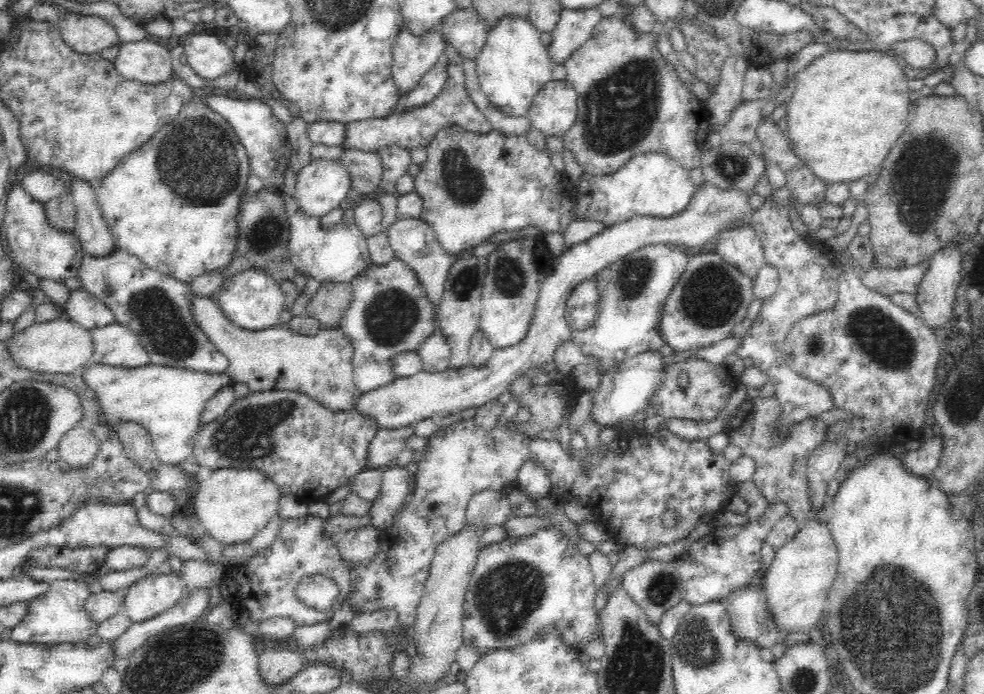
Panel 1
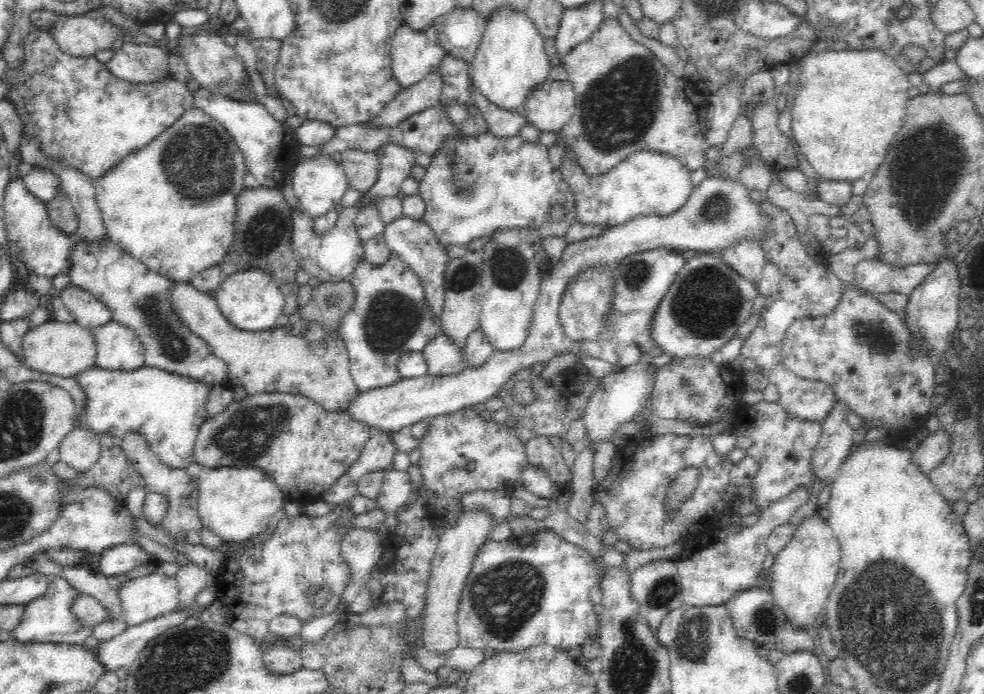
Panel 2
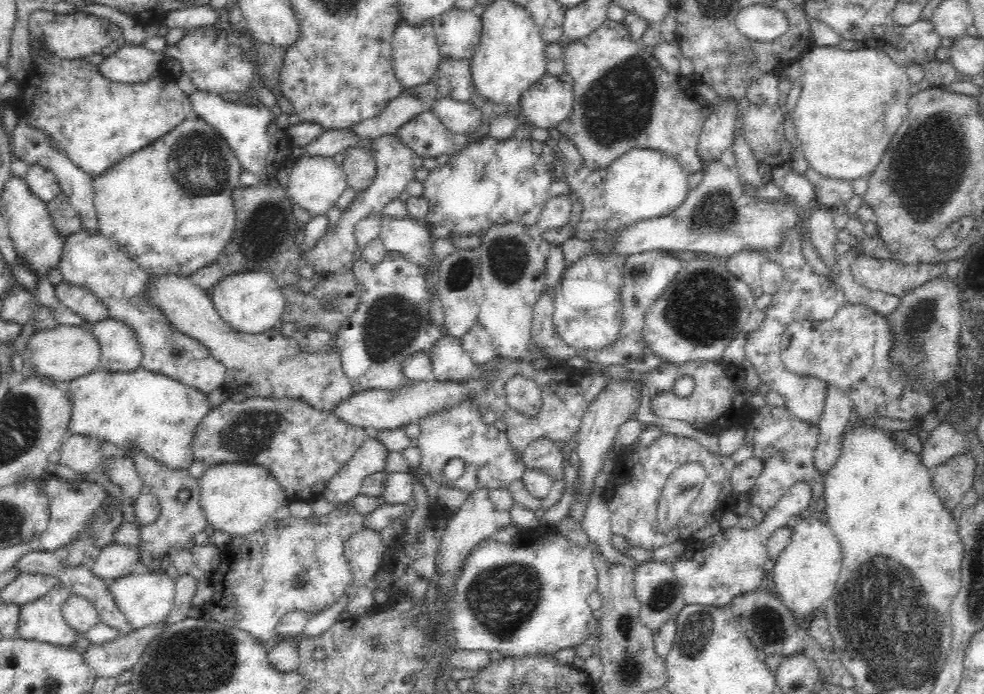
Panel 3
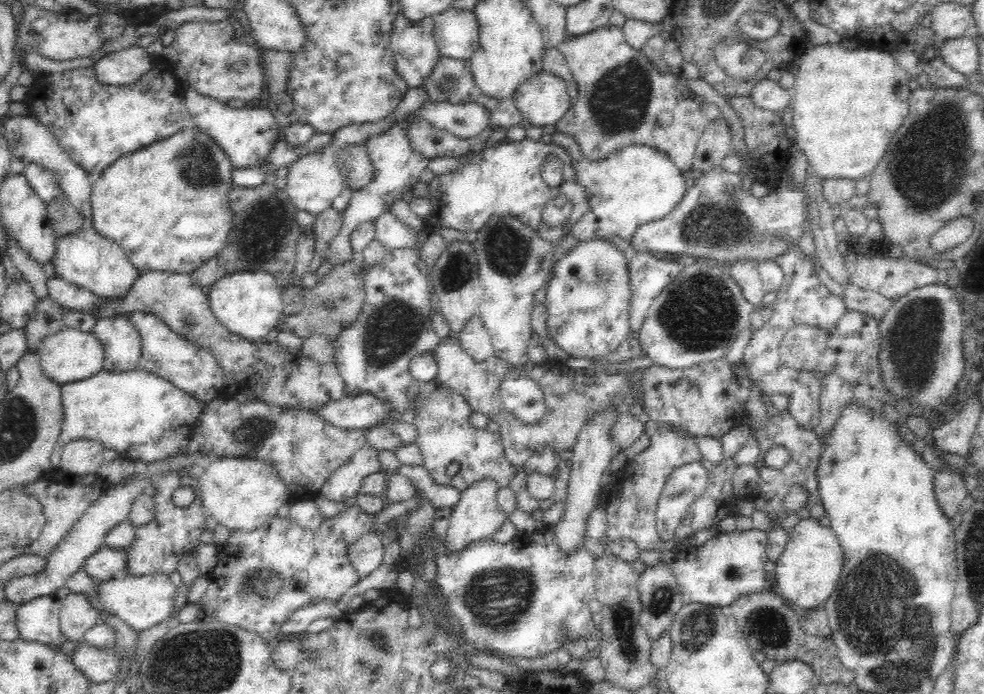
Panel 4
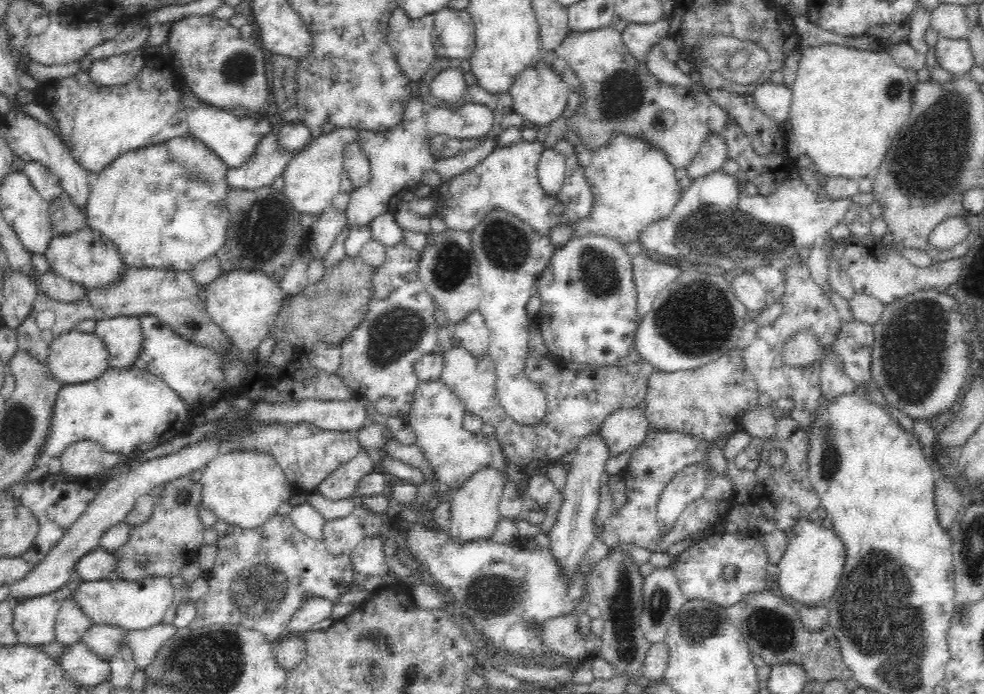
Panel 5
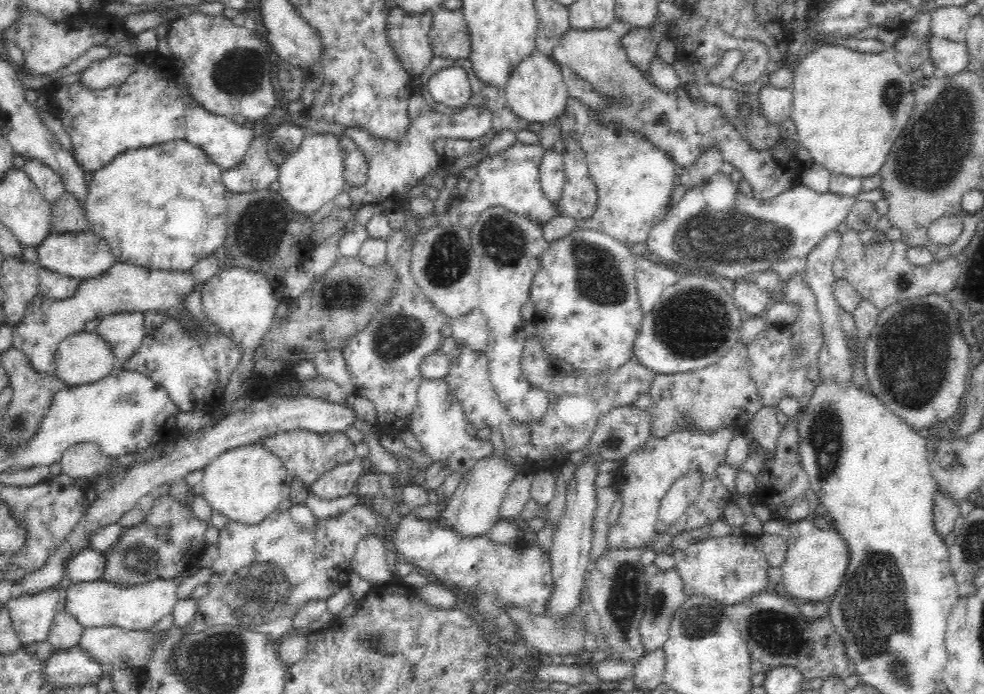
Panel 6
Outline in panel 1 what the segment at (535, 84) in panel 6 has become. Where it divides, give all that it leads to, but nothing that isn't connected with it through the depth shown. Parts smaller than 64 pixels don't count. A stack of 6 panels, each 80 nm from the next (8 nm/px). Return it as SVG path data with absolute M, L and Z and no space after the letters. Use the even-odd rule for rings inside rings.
M550 80L534 96L527 117L540 134L561 138L578 116L577 92L570 82Z

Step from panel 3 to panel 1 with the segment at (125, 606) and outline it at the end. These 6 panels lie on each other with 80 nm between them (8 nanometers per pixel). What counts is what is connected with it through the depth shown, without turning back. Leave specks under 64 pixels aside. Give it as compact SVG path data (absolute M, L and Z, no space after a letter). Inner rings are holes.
M151 574L124 590L122 607L132 622L142 622L172 608L185 590L176 574Z

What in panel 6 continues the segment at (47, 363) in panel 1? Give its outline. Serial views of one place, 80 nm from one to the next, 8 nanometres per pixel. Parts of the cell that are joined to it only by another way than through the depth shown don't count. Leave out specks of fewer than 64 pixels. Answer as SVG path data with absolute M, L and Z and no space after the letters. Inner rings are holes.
M80 331L66 335L54 351L53 373L66 386L78 386L104 378L115 366L114 355L108 343L96 332Z

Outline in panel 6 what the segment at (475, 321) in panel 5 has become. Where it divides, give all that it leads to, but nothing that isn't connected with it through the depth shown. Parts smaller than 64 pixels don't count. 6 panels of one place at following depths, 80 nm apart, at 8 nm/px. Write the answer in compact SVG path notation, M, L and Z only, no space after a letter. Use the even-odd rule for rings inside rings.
M479 307L460 318L449 319L448 324L458 344L474 352L484 352L489 340L489 330L487 318Z

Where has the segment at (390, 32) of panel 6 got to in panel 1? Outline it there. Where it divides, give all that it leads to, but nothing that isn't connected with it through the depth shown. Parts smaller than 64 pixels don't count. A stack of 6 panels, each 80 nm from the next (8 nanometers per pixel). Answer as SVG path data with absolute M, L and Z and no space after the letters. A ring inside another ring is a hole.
M403 27L391 52L393 56L391 79L402 95L408 94L418 87L424 74L443 54L443 37L439 29L430 30L422 36L414 36Z

